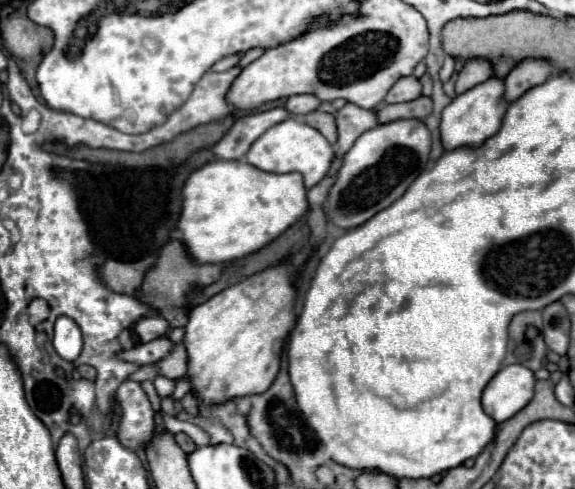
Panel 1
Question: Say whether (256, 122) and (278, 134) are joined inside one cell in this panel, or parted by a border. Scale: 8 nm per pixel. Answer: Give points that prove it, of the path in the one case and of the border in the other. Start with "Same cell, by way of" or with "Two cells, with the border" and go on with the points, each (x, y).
Two cells, with the border (244, 159), (251, 145), (267, 129), (294, 116)

